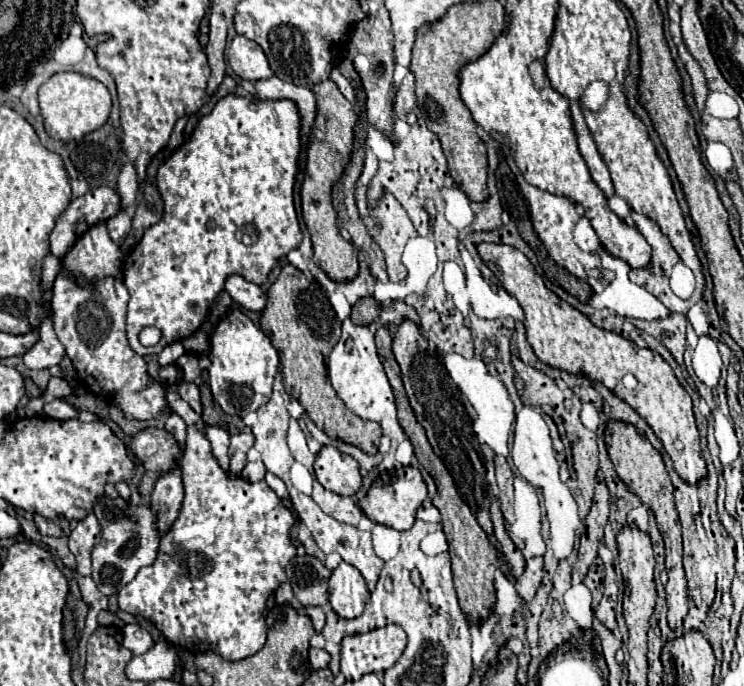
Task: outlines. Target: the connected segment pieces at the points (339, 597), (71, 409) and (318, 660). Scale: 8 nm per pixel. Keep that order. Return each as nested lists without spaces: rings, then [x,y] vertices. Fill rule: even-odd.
[[[341,562],[329,578],[331,608],[337,612],[337,616],[351,620],[361,616],[367,598],[369,598],[369,590],[361,572],[355,566]]]
[[[51,400],[43,406],[43,410],[49,418],[59,418],[59,420],[69,420],[69,418],[79,416],[79,410],[71,404],[67,404],[65,400]]]
[[[309,648],[309,662],[315,670],[319,668],[327,668],[331,656],[325,652],[325,650],[319,650],[319,648]]]

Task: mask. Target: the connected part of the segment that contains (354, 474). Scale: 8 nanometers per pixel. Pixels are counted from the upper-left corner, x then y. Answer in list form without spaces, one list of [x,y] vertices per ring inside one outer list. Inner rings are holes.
[[[323,446],[315,460],[315,474],[323,488],[339,494],[353,496],[361,488],[359,464],[333,446]]]

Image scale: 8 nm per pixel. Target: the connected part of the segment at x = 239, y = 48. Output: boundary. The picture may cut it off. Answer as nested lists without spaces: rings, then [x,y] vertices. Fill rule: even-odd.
[[[235,36],[229,46],[229,66],[243,80],[263,80],[271,78],[273,70],[269,68],[267,56],[261,46],[245,36]]]

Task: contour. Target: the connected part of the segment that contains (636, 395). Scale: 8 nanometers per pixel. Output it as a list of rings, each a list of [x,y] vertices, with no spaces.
[[[481,242],[477,250],[483,262],[499,278],[503,288],[513,298],[517,298],[519,306],[523,308],[527,342],[533,346],[541,362],[575,376],[597,380],[607,386],[653,428],[683,482],[697,484],[707,478],[707,464],[699,446],[699,434],[691,410],[691,396],[683,390],[671,366],[659,354],[651,352],[649,348],[639,348],[623,336],[597,328],[579,310],[571,308],[567,302],[563,304],[551,290],[547,290],[541,276],[533,270],[529,258],[513,246]]]

